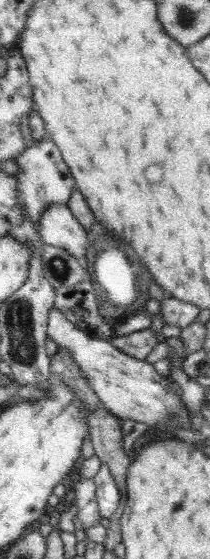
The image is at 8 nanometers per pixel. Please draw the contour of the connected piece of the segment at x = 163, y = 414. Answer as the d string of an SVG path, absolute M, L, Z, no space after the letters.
M55 307L48 313L47 334L53 343L57 343L58 349L65 349L71 355L71 359L79 367L86 383L97 394L105 409L122 421L133 419L133 421L152 426L165 422L171 416L179 422L179 427L186 429L190 427L189 412L181 395L165 390L171 378L159 375L153 364L121 353L115 345L111 345L110 341L89 337L71 322L64 312Z

